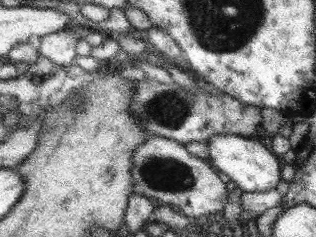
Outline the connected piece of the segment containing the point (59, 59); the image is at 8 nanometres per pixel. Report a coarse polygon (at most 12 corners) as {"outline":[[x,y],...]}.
{"outline":[[65,30],[42,36],[38,53],[57,67],[75,64],[77,41]]}

